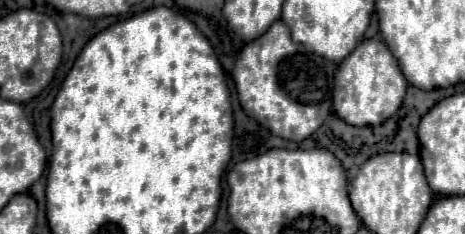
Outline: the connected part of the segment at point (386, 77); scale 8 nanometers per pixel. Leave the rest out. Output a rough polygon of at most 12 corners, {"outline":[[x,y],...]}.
{"outline":[[362,41],[336,69],[334,111],[380,125],[406,79],[390,49]]}

